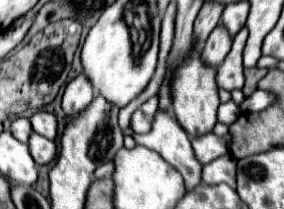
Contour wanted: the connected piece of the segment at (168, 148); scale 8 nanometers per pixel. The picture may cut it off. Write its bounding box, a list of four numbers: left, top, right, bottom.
[133,112,203,190]

